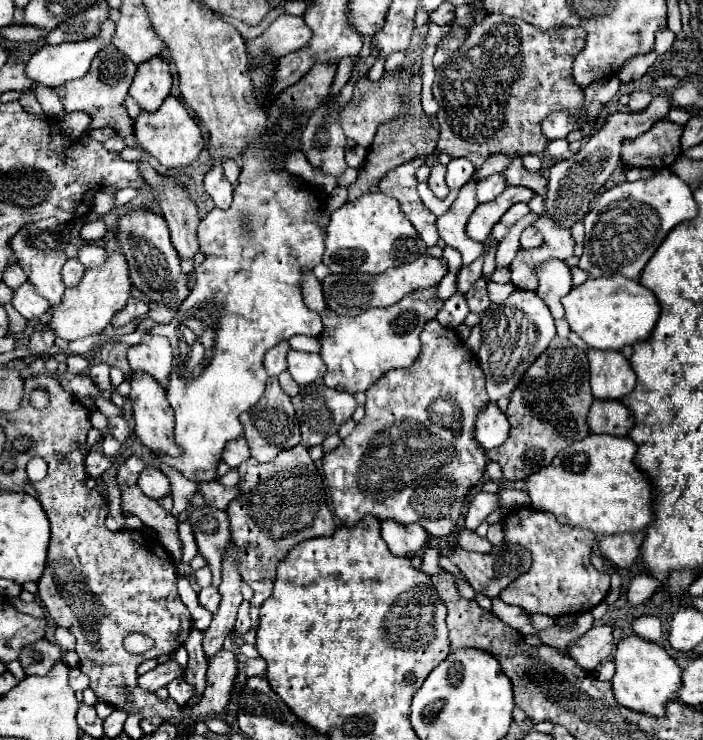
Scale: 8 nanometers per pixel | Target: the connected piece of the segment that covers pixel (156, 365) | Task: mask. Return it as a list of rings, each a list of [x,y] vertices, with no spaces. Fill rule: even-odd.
[[[150,332],[144,334],[142,342],[130,346],[128,360],[132,370],[142,370],[150,374],[160,386],[168,386],[170,364],[172,364],[172,348],[164,336],[154,336]]]

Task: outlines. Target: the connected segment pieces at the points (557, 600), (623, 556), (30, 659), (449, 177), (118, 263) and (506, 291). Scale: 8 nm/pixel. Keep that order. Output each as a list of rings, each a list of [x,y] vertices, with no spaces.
[[[530,506],[510,508],[502,524],[504,542],[518,542],[532,554],[532,568],[500,592],[500,598],[506,604],[520,606],[528,614],[546,614],[560,618],[592,610],[606,598],[610,590],[610,576],[600,574],[590,562],[590,554],[594,552],[596,542],[596,536],[592,536],[592,532],[562,526],[552,514]]]
[[[628,532],[616,536],[604,536],[598,540],[598,548],[604,560],[612,562],[616,568],[628,568],[640,554],[640,546],[644,542],[642,532]]]
[[[42,638],[36,644],[30,644],[28,648],[22,648],[22,652],[18,656],[18,662],[22,664],[26,676],[30,676],[30,674],[44,676],[44,674],[50,672],[52,664],[60,658],[62,658],[60,646],[56,646],[50,640]]]
[[[454,158],[448,164],[448,172],[446,172],[446,184],[448,188],[462,188],[474,174],[474,164],[470,160],[464,158]]]
[[[112,252],[102,266],[88,268],[78,286],[66,288],[62,304],[52,308],[52,320],[48,328],[52,328],[58,338],[70,342],[84,336],[100,334],[110,324],[112,316],[126,306],[126,300],[130,298],[130,290],[132,290],[132,282],[128,276],[128,262],[122,252]]]
[[[488,282],[488,296],[492,302],[502,302],[506,296],[510,296],[514,290],[514,284],[496,284],[496,282]]]

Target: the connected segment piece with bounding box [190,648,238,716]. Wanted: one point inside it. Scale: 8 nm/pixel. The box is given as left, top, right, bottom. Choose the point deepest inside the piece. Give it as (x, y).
(222, 669)

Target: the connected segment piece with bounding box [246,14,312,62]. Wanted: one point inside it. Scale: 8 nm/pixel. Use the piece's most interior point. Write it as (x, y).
(287, 33)

